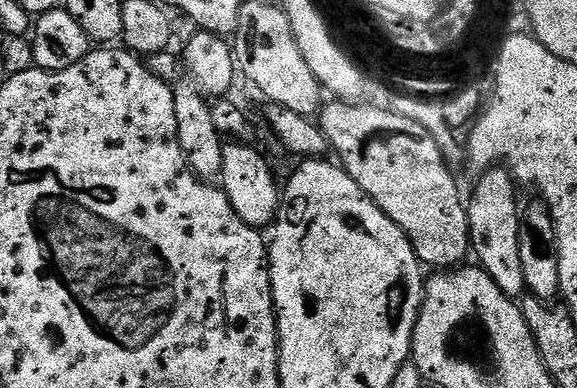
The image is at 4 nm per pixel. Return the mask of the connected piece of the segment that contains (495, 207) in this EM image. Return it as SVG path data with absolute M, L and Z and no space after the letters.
M494 166L480 173L481 181L473 188L473 197L468 197L469 242L476 263L503 290L514 298L526 295L523 278L523 263L519 258L519 234L522 213L517 208L518 185L504 166Z

